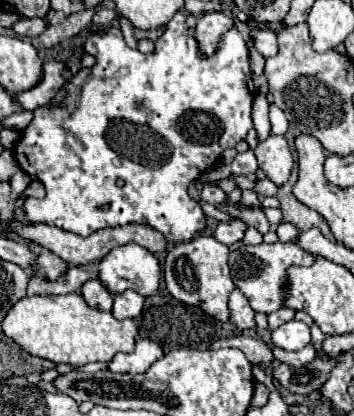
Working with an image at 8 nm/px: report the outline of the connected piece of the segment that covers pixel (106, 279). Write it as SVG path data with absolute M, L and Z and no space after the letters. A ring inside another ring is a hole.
M122 245L120 249L112 249L112 253L108 253L98 263L98 279L110 293L122 293L126 289L132 289L142 297L148 297L158 291L160 265L158 265L158 259L148 249L140 245Z

